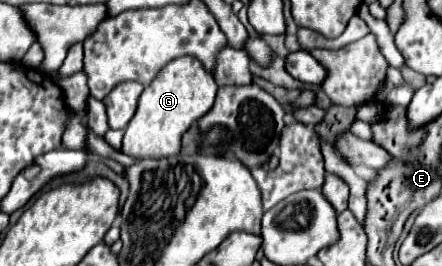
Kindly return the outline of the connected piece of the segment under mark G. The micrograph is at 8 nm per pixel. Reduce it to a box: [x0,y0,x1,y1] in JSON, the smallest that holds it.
[122,58,218,160]

